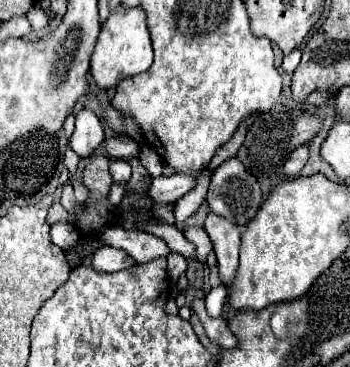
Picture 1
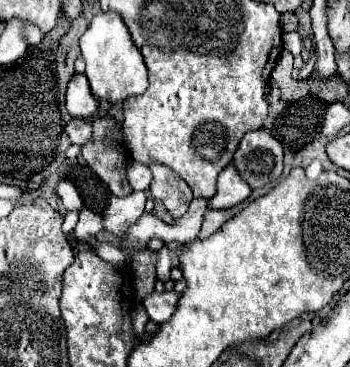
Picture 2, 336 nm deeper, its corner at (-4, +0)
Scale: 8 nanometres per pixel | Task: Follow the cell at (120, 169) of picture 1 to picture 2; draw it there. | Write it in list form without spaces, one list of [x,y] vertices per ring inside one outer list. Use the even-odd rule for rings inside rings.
[[[137,161],[131,163],[131,167],[127,169],[127,179],[131,183],[131,187],[135,191],[147,191],[149,189],[149,183],[151,183],[151,171],[147,165],[141,165]]]

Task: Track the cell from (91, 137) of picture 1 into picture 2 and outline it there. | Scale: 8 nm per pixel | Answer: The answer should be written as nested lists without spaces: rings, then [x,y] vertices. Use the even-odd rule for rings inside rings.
[[[75,73],[67,83],[67,111],[77,119],[87,119],[97,115],[99,101],[93,97],[87,77],[81,73]]]

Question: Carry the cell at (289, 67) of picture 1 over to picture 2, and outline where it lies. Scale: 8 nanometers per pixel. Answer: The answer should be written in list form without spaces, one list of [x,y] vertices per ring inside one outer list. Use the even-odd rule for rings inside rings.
[[[293,31],[293,33],[285,33],[283,35],[283,45],[285,45],[285,49],[289,51],[289,53],[293,53],[295,57],[301,53],[301,49],[303,49],[303,41],[301,41],[301,35],[297,33],[297,31]]]

